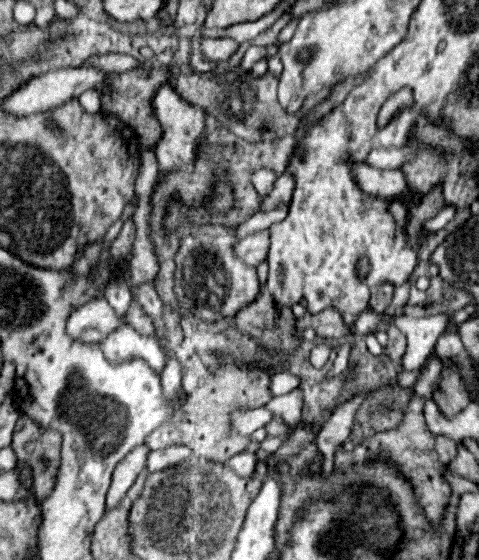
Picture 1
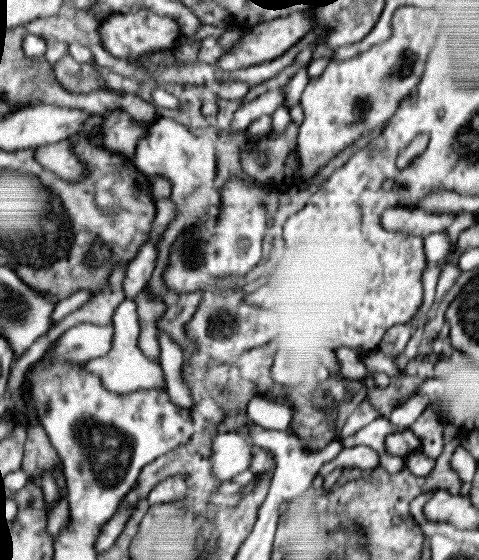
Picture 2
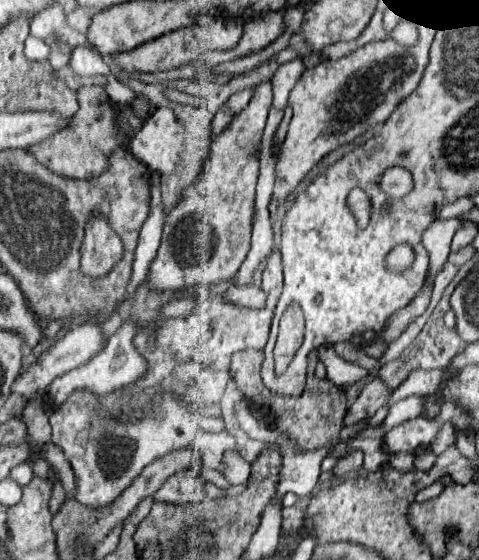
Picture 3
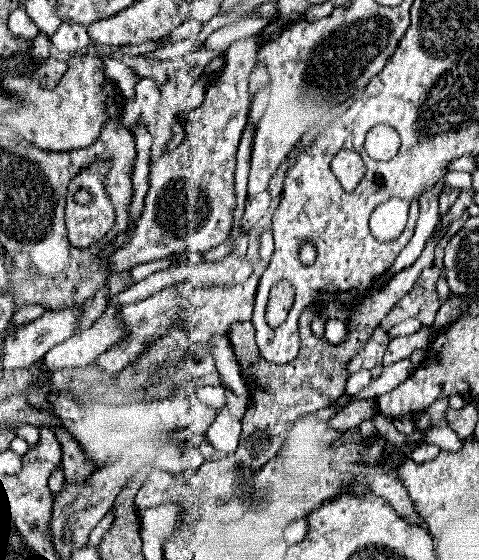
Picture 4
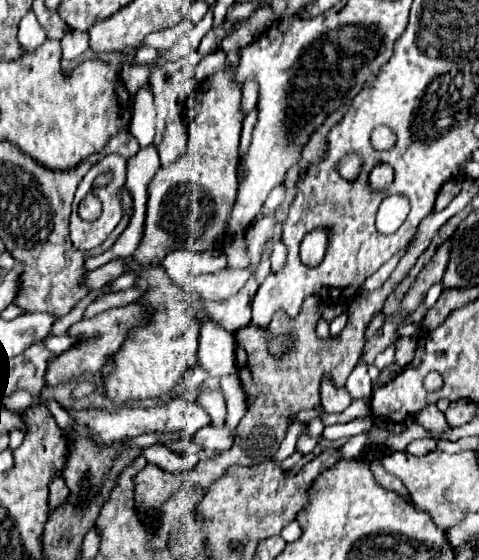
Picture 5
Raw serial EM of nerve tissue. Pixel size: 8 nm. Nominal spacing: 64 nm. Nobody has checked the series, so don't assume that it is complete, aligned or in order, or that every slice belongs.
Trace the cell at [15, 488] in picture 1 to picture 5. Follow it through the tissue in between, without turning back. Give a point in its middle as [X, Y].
[4, 461]

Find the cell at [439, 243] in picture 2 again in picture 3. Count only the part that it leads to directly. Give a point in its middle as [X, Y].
[437, 239]

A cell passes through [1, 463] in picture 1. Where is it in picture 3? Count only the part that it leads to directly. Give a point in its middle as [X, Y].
[22, 474]

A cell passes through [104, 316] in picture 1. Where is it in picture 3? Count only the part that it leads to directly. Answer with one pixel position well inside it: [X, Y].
[85, 342]

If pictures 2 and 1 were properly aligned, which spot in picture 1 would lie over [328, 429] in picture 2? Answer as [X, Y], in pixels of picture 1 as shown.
[328, 387]

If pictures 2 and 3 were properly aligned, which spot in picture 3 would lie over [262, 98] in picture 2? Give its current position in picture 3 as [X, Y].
[255, 89]

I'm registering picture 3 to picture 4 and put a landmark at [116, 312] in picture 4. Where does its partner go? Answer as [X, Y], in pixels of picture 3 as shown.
[124, 341]

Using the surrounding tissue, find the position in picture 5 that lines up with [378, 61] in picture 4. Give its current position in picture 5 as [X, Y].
[376, 63]

